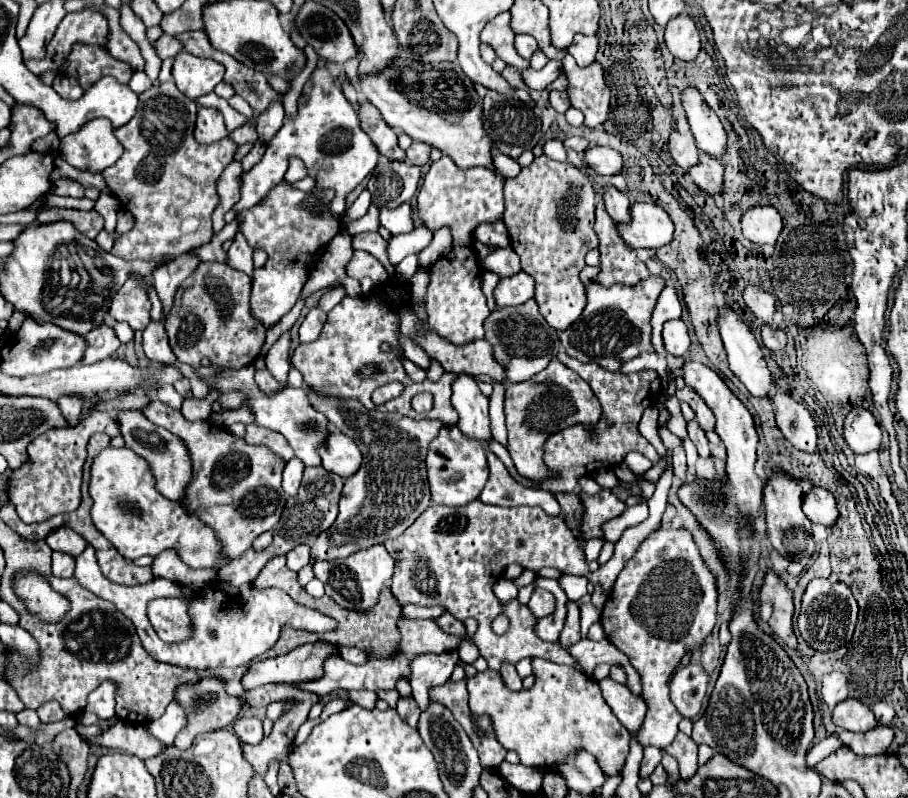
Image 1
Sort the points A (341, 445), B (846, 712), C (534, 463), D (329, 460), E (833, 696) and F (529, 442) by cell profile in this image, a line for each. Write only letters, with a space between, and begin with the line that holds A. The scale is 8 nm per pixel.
A D
B
C F
E

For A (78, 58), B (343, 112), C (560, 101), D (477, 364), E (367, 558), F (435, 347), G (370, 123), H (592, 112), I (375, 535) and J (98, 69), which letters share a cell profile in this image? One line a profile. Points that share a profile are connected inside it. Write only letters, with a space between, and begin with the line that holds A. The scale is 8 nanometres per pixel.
A J
B
C
D F
E
G
H
I

